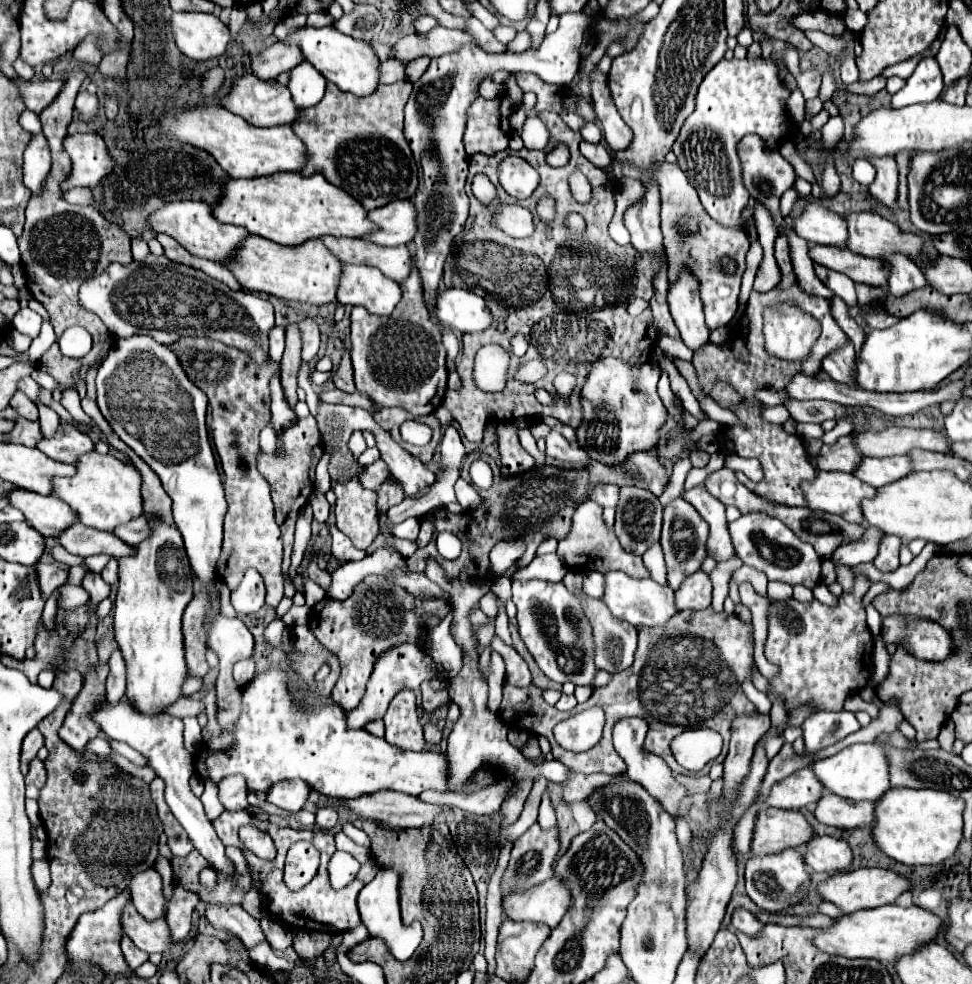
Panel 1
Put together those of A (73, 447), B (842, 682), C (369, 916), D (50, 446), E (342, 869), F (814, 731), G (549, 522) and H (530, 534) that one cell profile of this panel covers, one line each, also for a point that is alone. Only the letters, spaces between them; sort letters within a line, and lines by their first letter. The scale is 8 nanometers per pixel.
A D
B
C
E
F
G H

